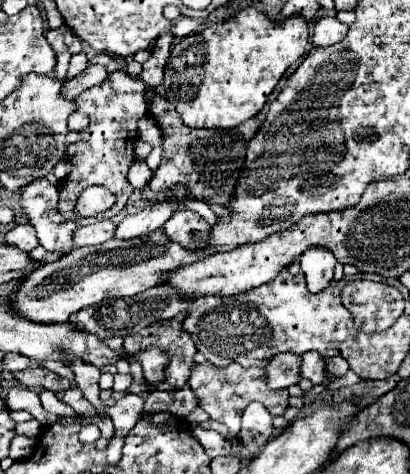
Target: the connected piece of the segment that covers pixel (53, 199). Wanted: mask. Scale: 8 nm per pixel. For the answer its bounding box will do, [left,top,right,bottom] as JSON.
[20,179,80,255]

